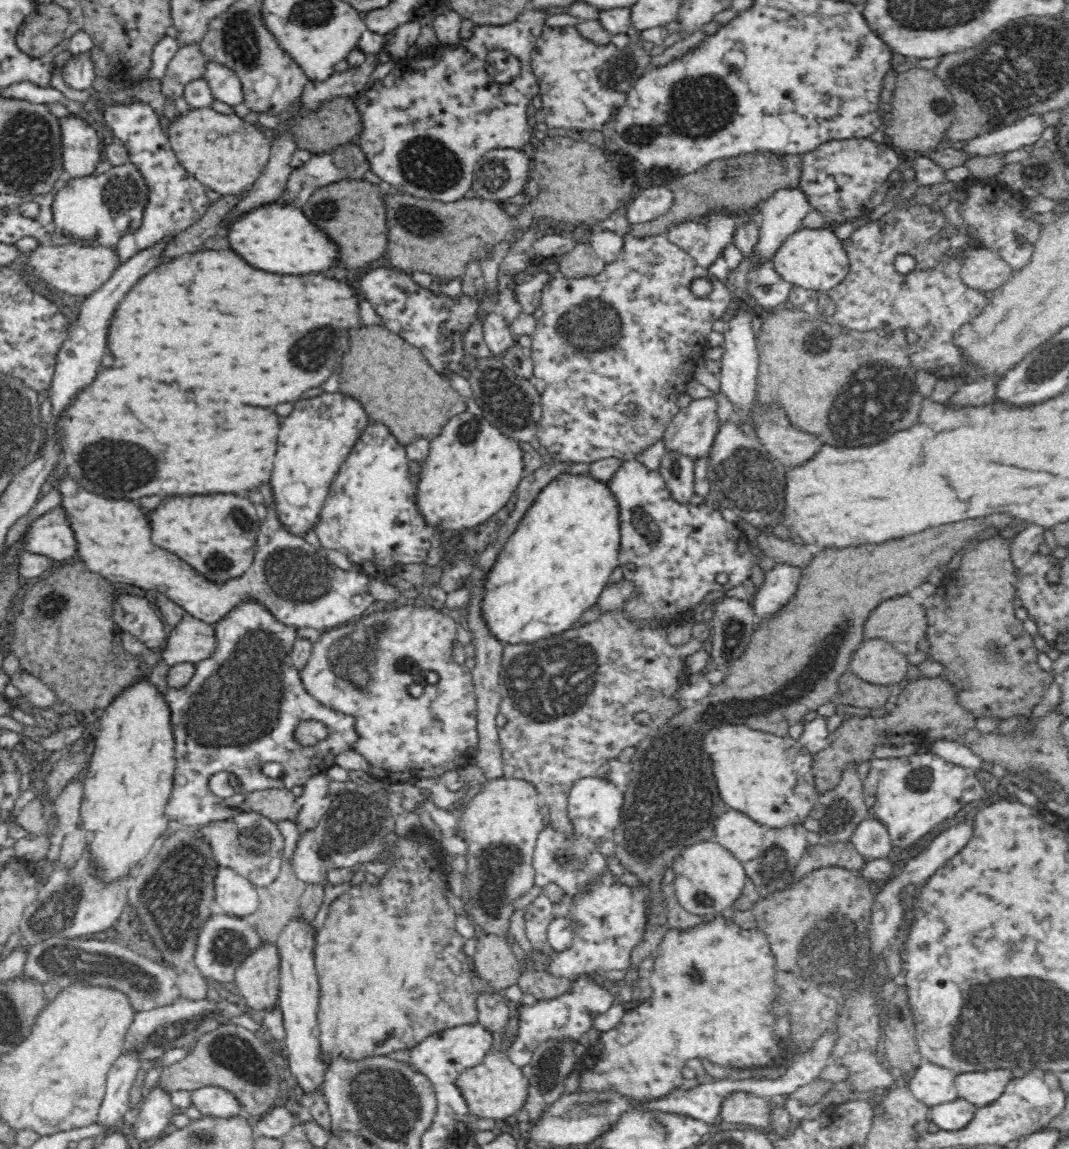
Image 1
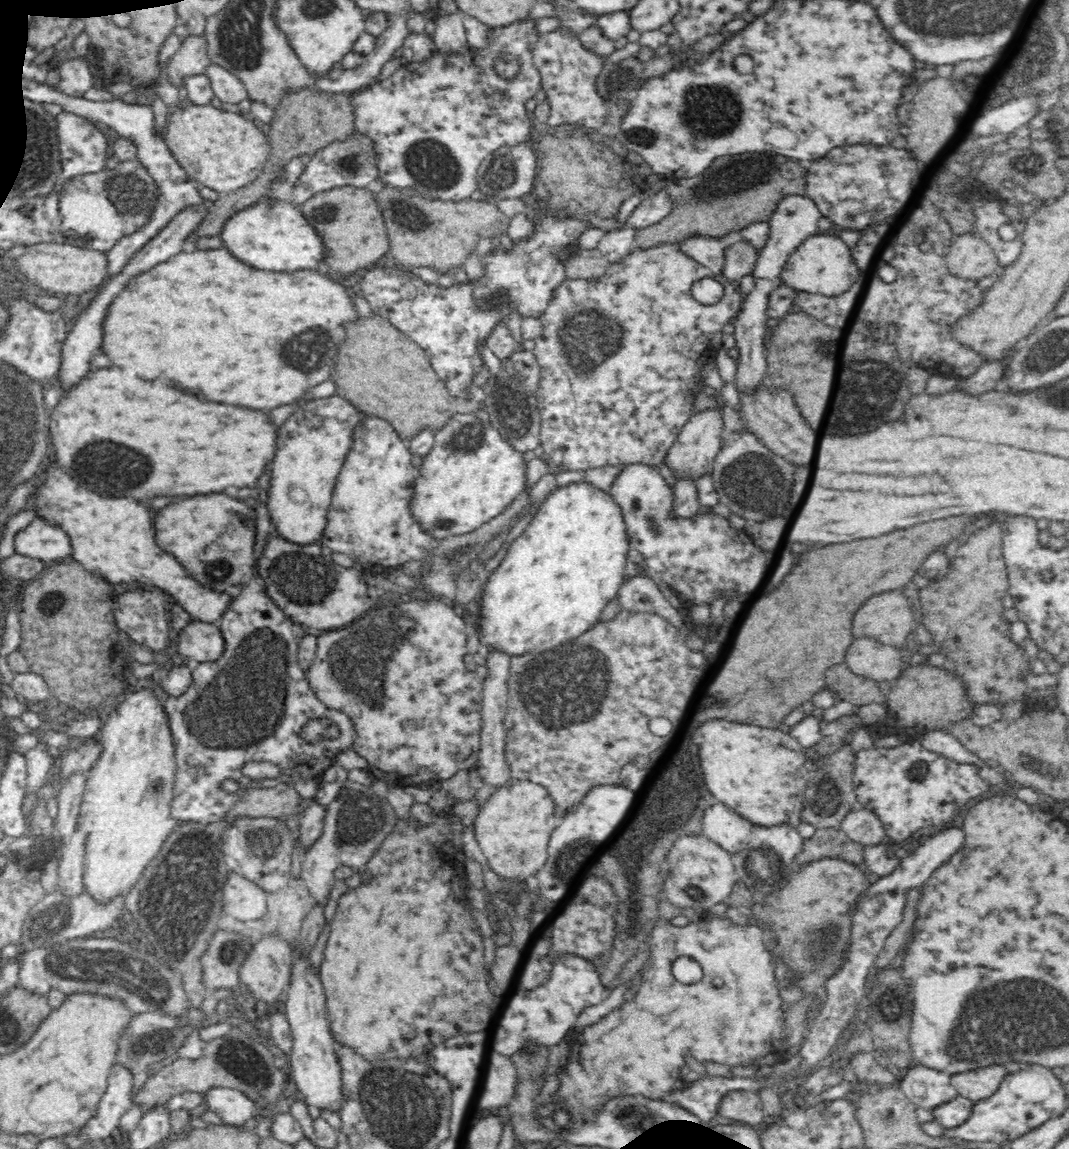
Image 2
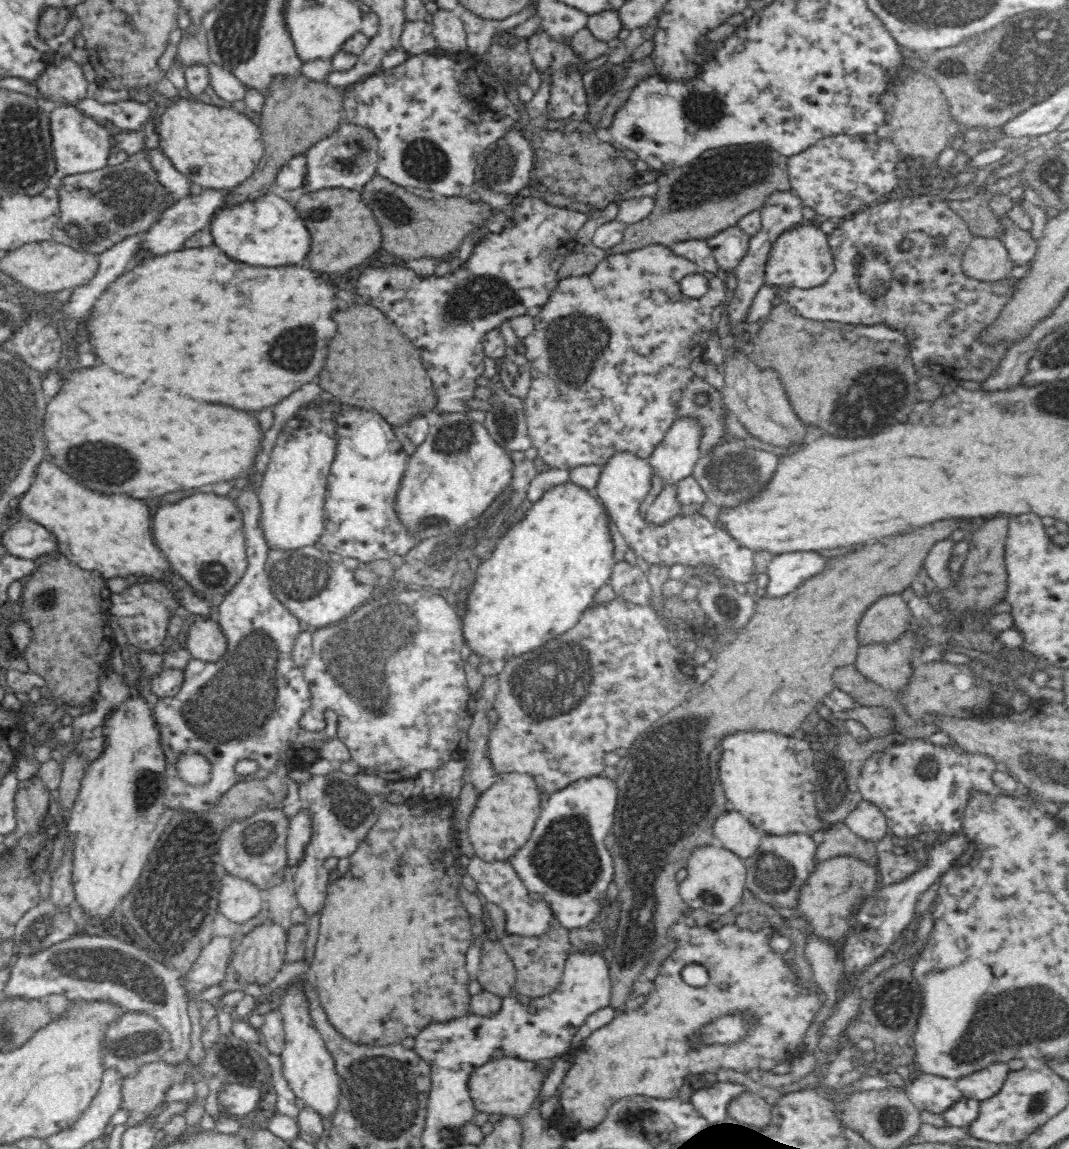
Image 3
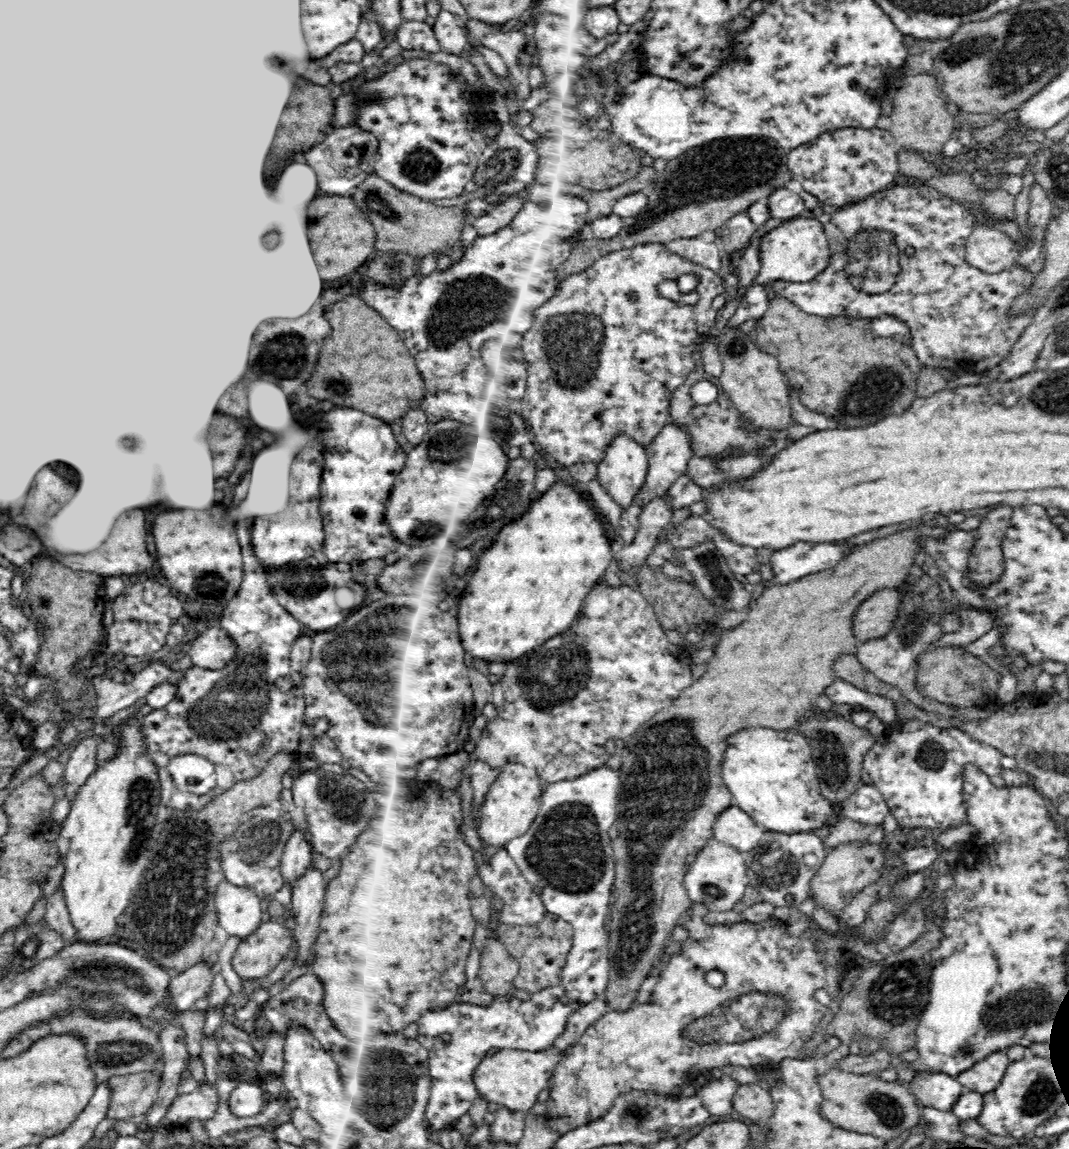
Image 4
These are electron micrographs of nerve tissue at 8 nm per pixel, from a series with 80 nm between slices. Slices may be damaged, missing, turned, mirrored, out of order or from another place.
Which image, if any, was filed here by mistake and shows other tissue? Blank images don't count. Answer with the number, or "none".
none

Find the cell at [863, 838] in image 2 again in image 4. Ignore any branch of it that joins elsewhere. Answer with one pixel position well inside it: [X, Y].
[865, 806]

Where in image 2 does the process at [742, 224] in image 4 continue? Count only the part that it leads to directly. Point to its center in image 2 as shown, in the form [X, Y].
[740, 261]

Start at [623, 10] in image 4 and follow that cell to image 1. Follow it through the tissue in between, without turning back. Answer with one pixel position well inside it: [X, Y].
[657, 9]

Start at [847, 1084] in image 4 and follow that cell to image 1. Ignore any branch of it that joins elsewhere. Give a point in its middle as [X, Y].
[891, 1136]

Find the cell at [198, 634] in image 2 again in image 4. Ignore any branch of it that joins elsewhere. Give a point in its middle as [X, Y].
[210, 650]

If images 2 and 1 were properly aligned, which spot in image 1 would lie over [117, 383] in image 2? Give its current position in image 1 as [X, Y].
[116, 382]

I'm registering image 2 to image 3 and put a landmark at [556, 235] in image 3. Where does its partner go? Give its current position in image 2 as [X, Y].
[562, 238]

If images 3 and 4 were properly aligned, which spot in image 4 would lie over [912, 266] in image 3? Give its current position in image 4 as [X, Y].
[913, 260]

